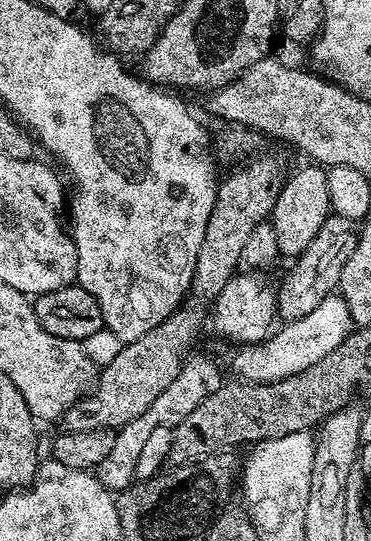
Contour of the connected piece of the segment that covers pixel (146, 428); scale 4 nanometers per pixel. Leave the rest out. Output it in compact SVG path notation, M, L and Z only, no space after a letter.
M189 356L181 365L180 374L174 379L174 383L170 383L170 387L166 387L166 391L162 391L162 395L158 395L158 399L154 399L154 403L150 403L150 407L146 407L142 415L138 415L138 419L126 423L116 433L114 451L110 451L106 459L102 459L98 470L100 482L113 491L121 491L132 485L136 481L138 455L146 444L146 438L154 432L154 427L172 429L182 423L182 419L186 419L186 415L190 415L190 411L194 411L194 407L198 407L198 403L202 403L202 399L206 399L206 395L214 392L221 383L220 369L214 362L207 361L204 357Z

